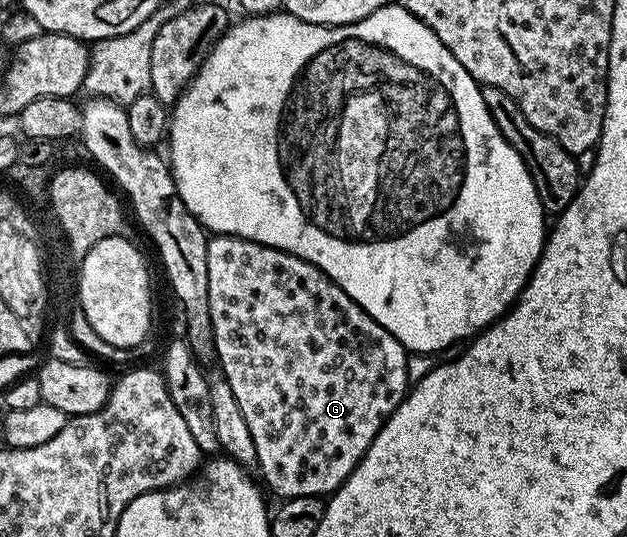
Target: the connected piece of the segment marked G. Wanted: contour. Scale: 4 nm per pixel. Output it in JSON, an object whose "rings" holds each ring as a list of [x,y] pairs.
{"rings":[[[231,234],[213,235],[207,241],[206,247],[208,248],[208,308],[214,333],[216,362],[222,365],[221,377],[225,378],[226,383],[232,388],[232,396],[236,396],[236,404],[240,404],[240,412],[244,412],[248,432],[252,432],[258,457],[257,469],[262,469],[267,484],[276,493],[282,494],[283,499],[317,498],[333,494],[341,486],[342,481],[358,467],[359,460],[368,452],[380,428],[408,393],[406,347],[401,346],[380,324],[376,324],[376,320],[372,320],[372,316],[368,316],[368,312],[364,312],[360,304],[352,301],[324,271],[310,262],[271,246],[234,238]]]}

